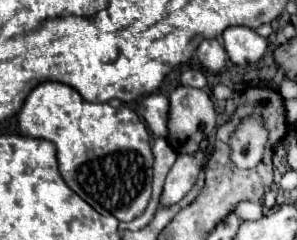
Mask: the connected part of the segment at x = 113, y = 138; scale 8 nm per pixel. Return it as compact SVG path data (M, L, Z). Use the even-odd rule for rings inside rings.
M42 82L26 98L18 126L24 136L56 144L64 182L96 212L112 214L122 222L138 218L152 194L152 146L146 124L128 108L86 102L62 82Z

